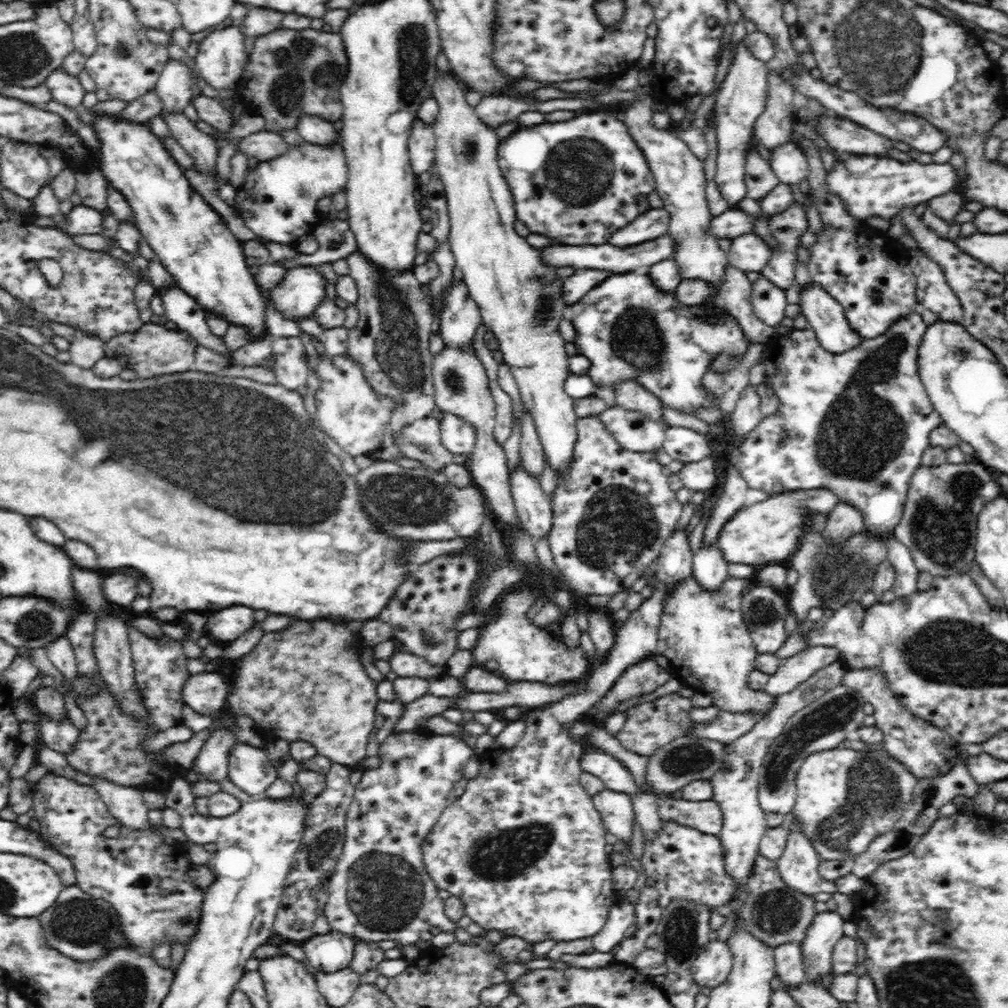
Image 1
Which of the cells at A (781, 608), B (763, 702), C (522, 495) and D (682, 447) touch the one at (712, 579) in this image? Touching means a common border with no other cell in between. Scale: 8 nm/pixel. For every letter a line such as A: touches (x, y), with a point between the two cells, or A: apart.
A: apart
B: touches (708, 591)
C: apart
D: apart

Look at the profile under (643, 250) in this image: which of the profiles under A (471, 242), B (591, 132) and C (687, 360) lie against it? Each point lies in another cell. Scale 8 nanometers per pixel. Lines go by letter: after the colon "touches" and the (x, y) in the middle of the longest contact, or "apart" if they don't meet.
A: touches (545, 260)
B: touches (584, 244)
C: touches (630, 272)

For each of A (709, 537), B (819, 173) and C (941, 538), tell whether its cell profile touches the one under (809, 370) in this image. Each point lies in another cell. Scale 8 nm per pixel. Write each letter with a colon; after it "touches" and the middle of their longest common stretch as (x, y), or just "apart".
A: touches (741, 475)
B: touches (888, 328)
C: touches (901, 518)

